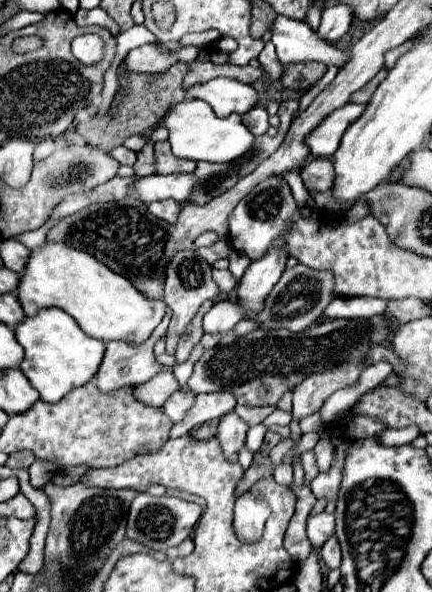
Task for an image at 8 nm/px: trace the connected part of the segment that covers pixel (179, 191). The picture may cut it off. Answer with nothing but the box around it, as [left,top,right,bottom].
[132,174,196,204]

